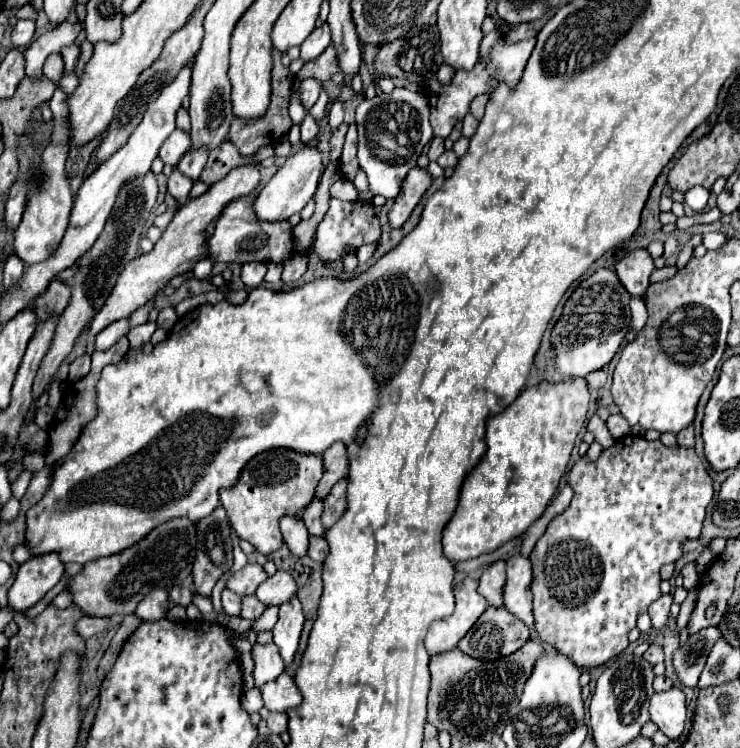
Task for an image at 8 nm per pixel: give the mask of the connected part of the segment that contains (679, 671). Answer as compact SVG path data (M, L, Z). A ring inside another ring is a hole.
M716 626L698 630L696 634L688 636L688 640L674 652L672 656L672 666L674 672L678 676L678 680L684 686L696 686L700 672L706 664L708 658L708 650L712 648L712 644L720 638L720 632Z

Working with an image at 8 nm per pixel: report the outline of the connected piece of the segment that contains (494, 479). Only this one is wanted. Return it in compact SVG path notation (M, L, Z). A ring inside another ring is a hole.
M568 378L556 384L540 382L538 386L524 388L510 406L486 420L486 454L482 456L480 464L466 474L460 488L458 508L444 526L442 546L448 560L464 562L478 558L480 554L490 554L502 544L522 536L528 526L542 516L558 488L560 478L566 472L578 430L586 420L588 398L590 392L584 378Z

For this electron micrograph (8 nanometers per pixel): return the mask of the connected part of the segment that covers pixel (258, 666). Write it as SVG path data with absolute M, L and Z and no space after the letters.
M256 642L252 646L252 660L254 660L254 678L256 678L258 688L264 682L276 680L284 672L284 660L274 642L270 644Z

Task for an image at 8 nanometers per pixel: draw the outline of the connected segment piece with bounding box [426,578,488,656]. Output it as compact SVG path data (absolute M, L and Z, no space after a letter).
M466 578L466 584L454 588L454 598L456 598L454 612L446 620L432 622L432 628L426 634L426 650L430 652L430 656L456 648L456 644L480 618L484 608L488 608L486 598L480 596L476 588L478 580L474 578Z

